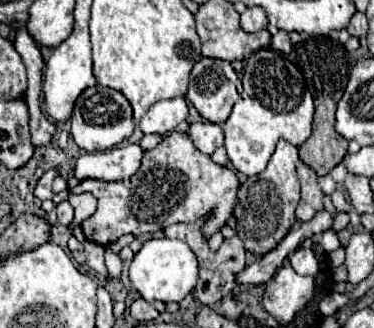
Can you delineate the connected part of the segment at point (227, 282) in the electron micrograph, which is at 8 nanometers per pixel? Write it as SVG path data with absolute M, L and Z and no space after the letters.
M173 224L173 226L165 228L163 232L167 238L179 238L189 244L189 248L193 250L193 254L197 256L197 262L199 262L199 278L197 278L197 286L195 286L195 296L199 298L201 304L213 306L215 302L219 302L223 296L227 296L235 288L235 276L245 268L245 246L239 236L233 236L233 238L223 240L221 248L213 254L209 250L207 242L203 242L199 228L201 228L201 224Z

